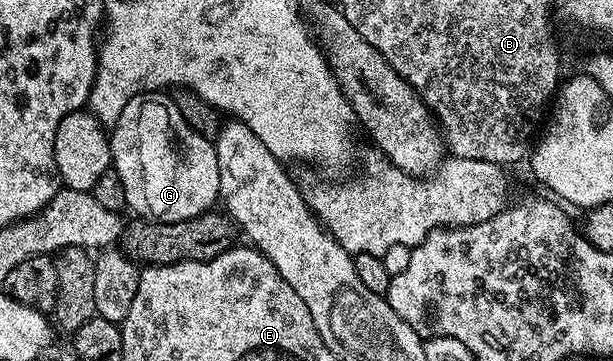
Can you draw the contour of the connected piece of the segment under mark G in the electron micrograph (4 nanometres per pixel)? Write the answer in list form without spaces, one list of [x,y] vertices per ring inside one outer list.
[[[146,92],[137,94],[127,104],[127,108],[123,108],[123,112],[119,112],[119,120],[111,127],[111,137],[109,147],[113,153],[112,169],[116,170],[119,180],[123,180],[123,192],[125,193],[125,205],[131,211],[134,210],[136,217],[141,220],[151,222],[182,222],[183,220],[191,220],[197,218],[201,214],[208,214],[214,209],[213,205],[218,205],[221,197],[221,189],[219,188],[219,160],[217,159],[217,147],[212,141],[203,136],[199,136],[199,132],[195,132],[187,124],[187,120],[183,120],[183,116],[179,116],[179,108],[175,108],[172,97],[165,92]]]

